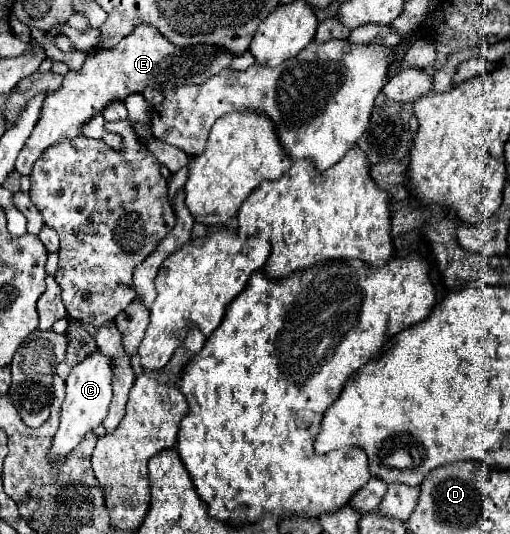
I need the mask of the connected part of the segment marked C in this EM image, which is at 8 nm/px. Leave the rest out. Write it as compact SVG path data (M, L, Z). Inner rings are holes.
M99 350L89 354L83 362L79 362L71 370L71 374L67 378L67 396L65 396L63 408L61 408L61 424L59 424L57 434L53 436L53 444L49 448L51 466L59 466L73 452L73 448L79 446L79 442L85 438L85 434L103 422L109 402L111 402L111 378L113 378L113 364Z

